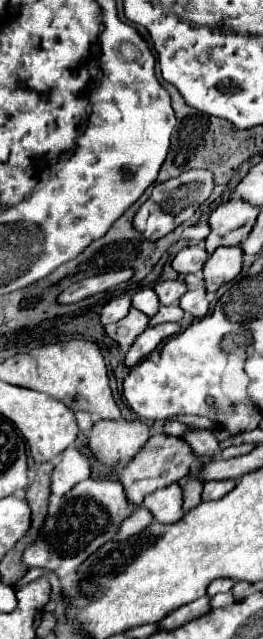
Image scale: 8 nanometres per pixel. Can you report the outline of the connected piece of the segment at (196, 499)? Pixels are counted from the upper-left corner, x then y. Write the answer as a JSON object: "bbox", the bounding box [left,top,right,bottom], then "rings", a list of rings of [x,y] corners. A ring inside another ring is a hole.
{"bbox":[183,477,203,511],"rings":[[[189,477],[185,483],[185,491],[183,491],[183,495],[185,495],[183,509],[191,511],[193,507],[197,507],[201,503],[201,493],[203,493],[203,481]]]}

